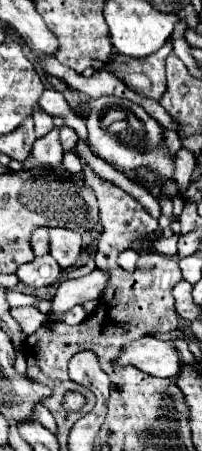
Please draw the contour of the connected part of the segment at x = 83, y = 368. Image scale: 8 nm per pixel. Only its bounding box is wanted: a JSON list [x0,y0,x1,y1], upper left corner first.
[68,350,110,416]

